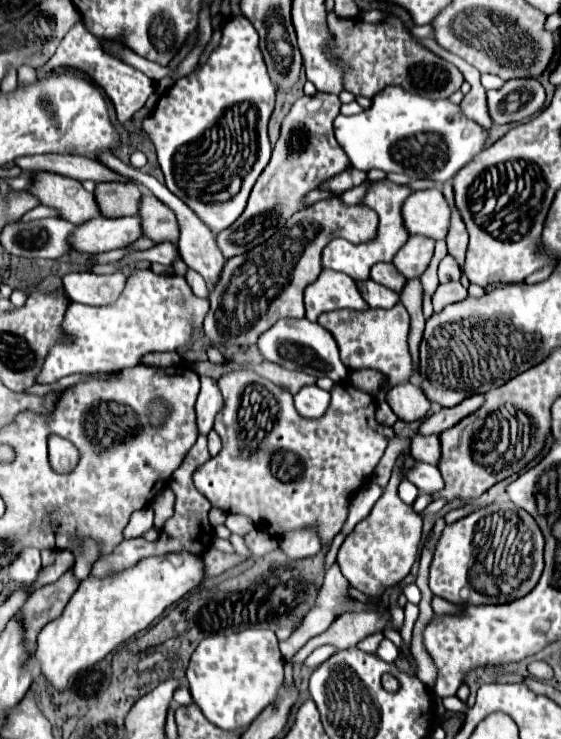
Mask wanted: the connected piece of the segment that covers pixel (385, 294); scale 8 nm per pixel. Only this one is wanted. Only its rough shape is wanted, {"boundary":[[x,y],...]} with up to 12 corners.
{"boundary":[[356,282],[370,308],[392,308],[400,296],[382,284]]}

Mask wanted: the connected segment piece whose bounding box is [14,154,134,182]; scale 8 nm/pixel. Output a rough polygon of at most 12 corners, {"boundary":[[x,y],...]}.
{"boundary":[[72,154],[22,156],[24,172],[48,170],[80,182],[134,182],[98,160]]}

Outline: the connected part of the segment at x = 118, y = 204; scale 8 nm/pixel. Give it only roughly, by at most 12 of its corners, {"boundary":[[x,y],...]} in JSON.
{"boundary":[[94,190],[102,216],[138,214],[140,190]]}

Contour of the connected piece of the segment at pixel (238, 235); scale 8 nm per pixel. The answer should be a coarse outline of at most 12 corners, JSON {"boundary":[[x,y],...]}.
{"boundary":[[294,102],[224,258],[284,226],[304,194],[348,168],[332,128],[342,102]]}

